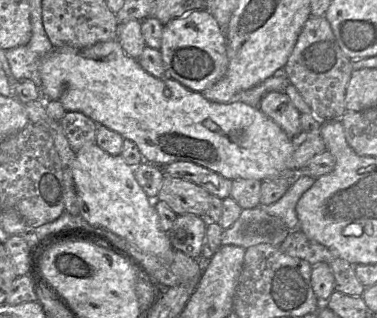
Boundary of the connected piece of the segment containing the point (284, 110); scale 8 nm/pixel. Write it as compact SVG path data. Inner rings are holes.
M268 92L262 97L259 108L291 138L301 132L301 113L285 92Z

